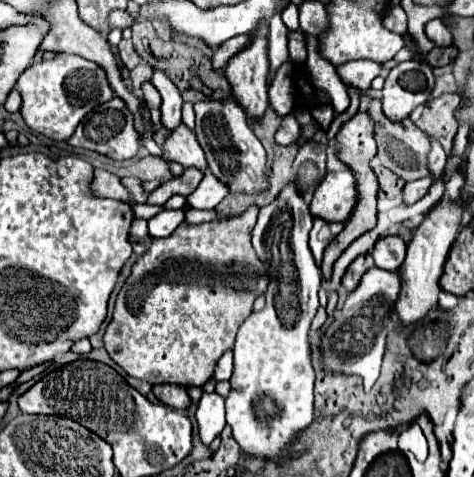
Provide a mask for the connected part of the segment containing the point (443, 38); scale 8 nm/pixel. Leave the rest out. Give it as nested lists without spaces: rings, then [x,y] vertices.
[[[431,20],[431,22],[427,22],[427,24],[425,24],[425,34],[427,34],[427,38],[429,38],[435,46],[439,46],[439,48],[447,48],[447,46],[451,46],[451,42],[453,42],[451,32],[443,26],[441,20]]]

